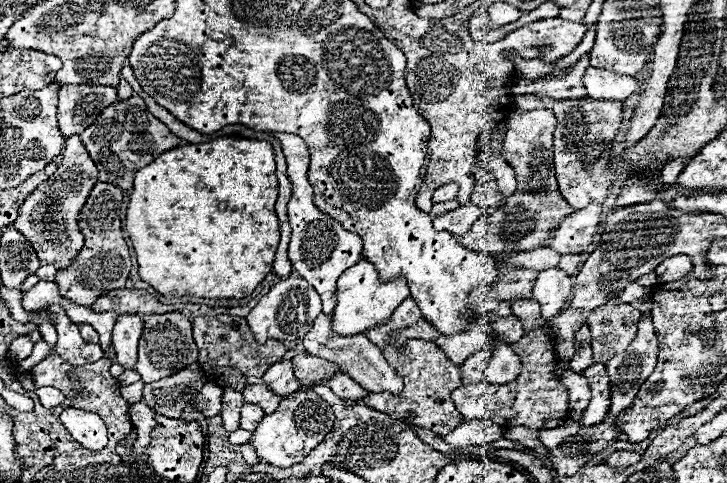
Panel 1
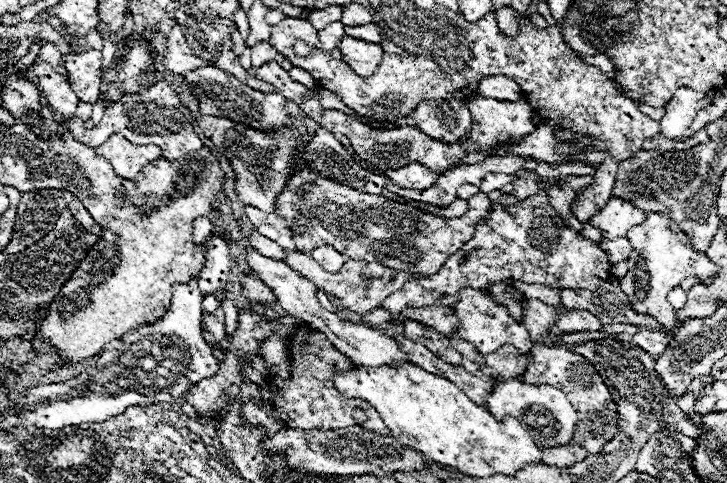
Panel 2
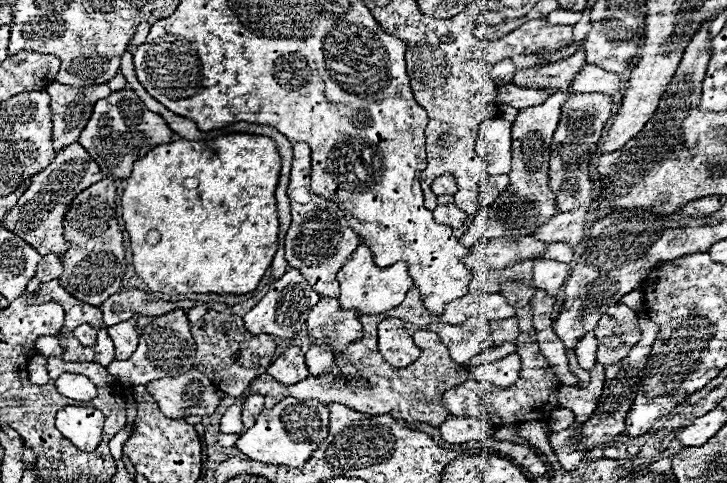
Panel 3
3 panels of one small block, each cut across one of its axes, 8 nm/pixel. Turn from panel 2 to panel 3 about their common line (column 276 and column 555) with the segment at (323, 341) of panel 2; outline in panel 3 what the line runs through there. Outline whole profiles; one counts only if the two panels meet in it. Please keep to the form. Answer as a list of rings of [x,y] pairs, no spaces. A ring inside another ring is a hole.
[[[514,282],[504,284],[504,296],[510,306],[516,310],[516,318],[520,322],[520,336],[516,338],[516,348],[518,354],[522,356],[522,372],[516,384],[508,388],[494,386],[488,382],[478,382],[478,380],[466,380],[464,384],[444,392],[444,406],[448,408],[450,414],[460,416],[460,418],[480,418],[480,420],[491,421],[496,426],[506,426],[506,424],[520,424],[520,422],[532,422],[532,420],[550,420],[552,412],[560,408],[558,404],[558,388],[560,382],[556,382],[556,376],[550,372],[544,356],[538,350],[538,342],[532,340],[532,294],[536,294],[534,288],[526,286],[516,286]]]

